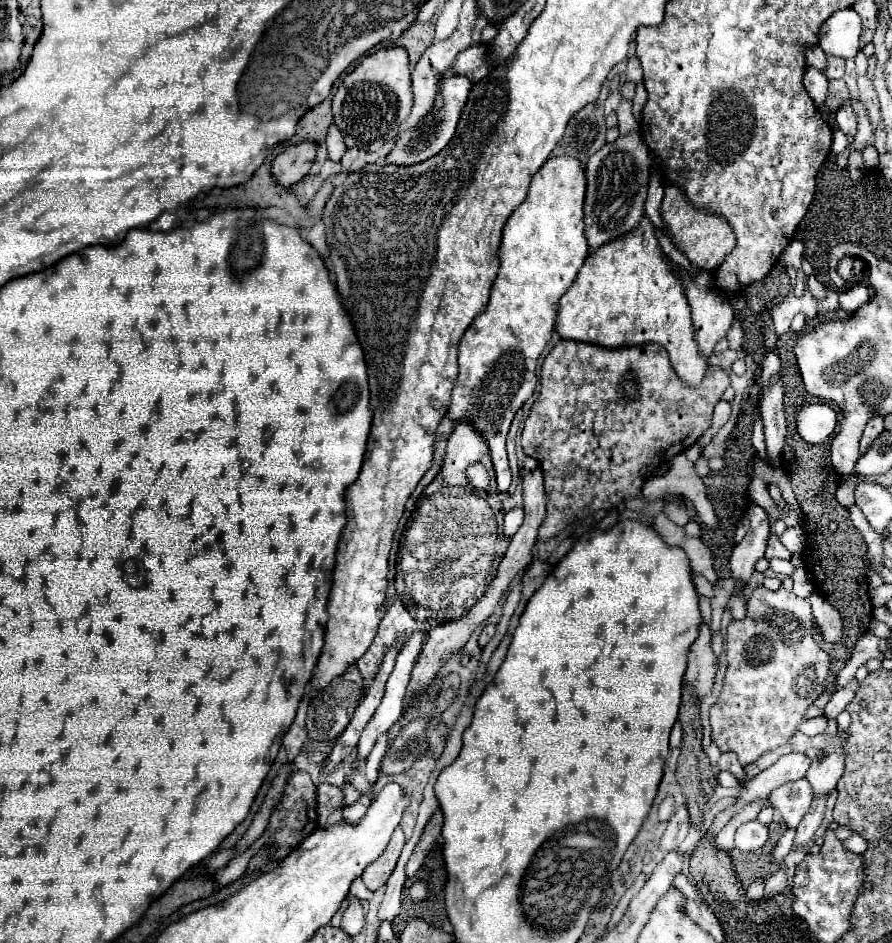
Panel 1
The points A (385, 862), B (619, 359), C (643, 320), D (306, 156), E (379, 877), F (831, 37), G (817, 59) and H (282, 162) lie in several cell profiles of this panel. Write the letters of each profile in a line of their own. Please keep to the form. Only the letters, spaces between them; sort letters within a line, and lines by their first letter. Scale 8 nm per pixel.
A E
B
C
D H
F
G

